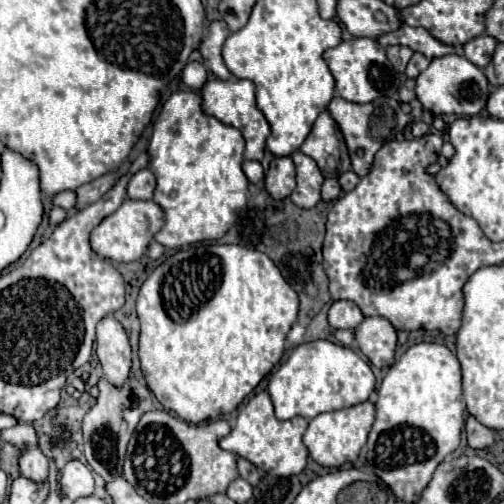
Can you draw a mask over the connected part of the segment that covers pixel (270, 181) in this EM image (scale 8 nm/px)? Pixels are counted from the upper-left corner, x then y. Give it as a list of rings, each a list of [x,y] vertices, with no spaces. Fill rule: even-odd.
[[[273,157],[265,173],[265,187],[273,199],[285,199],[295,189],[295,165],[291,157]]]

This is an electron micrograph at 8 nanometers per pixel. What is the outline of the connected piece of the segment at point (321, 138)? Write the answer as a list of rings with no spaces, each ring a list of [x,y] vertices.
[[[321,111],[317,121],[313,123],[311,133],[301,145],[301,151],[313,157],[325,177],[339,177],[341,167],[341,149],[337,137],[337,125],[329,111]]]

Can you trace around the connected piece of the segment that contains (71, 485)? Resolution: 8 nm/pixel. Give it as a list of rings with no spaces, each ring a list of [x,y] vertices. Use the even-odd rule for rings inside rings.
[[[71,459],[63,467],[61,489],[73,501],[79,499],[79,497],[93,495],[93,475],[91,475],[91,471],[79,459]]]

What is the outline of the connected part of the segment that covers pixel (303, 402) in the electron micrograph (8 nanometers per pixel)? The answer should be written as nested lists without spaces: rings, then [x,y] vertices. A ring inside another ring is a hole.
[[[317,339],[311,343],[297,345],[289,353],[289,357],[279,365],[279,369],[271,375],[269,387],[267,387],[271,401],[275,405],[275,417],[277,419],[291,419],[297,415],[313,419],[325,411],[339,411],[345,407],[353,407],[353,405],[367,401],[369,395],[373,393],[373,389],[375,389],[375,375],[373,375],[369,363],[365,363],[353,349],[325,341],[325,339]]]

